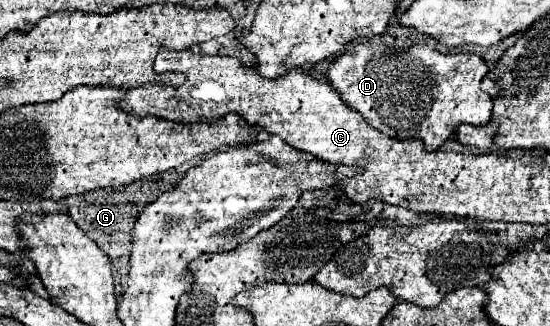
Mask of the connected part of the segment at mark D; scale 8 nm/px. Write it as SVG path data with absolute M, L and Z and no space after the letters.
M361 42L329 60L325 78L341 100L363 114L363 118L389 138L423 140L425 150L437 150L459 124L487 124L493 102L481 92L479 84L489 72L485 60L475 54L441 54L427 44L413 44L411 48L391 48L381 42Z

